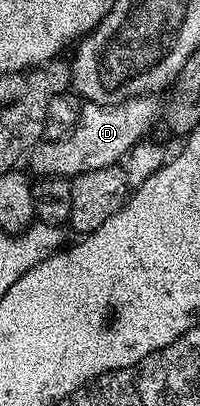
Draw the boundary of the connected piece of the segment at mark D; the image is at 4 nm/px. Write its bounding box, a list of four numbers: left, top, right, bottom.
[29,94,161,178]

